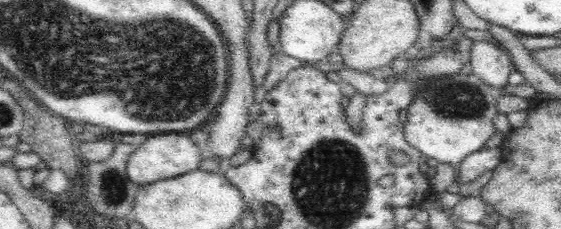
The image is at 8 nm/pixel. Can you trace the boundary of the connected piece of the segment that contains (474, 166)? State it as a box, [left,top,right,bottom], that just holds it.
[456,148,502,184]

